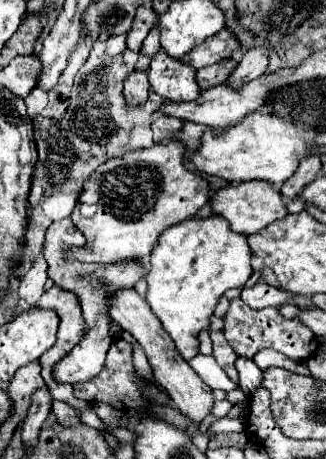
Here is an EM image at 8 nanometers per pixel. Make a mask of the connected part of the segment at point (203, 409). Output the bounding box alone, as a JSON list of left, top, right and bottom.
[108,289,214,423]

